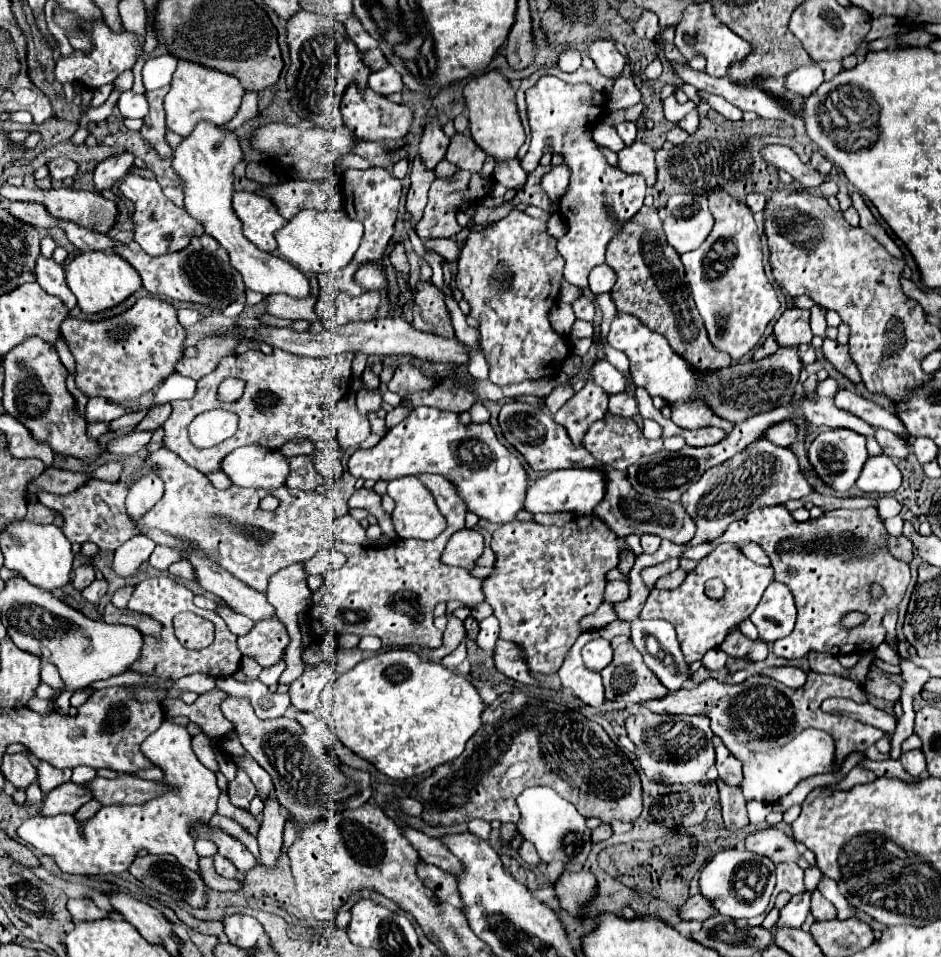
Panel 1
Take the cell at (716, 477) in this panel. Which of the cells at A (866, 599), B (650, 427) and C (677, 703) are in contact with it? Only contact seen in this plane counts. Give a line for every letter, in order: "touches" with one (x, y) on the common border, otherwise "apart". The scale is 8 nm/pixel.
A: touches (735, 521)
B: apart
C: apart

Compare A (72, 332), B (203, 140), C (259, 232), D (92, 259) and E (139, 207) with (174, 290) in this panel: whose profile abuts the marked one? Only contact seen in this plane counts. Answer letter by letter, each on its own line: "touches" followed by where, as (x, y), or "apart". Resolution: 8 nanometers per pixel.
A: touches (160, 296)
B: touches (228, 257)
C: apart
D: touches (130, 265)
E: touches (168, 252)

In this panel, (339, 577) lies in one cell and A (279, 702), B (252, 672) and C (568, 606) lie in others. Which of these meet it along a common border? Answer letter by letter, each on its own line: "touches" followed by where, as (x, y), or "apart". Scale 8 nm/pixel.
A: apart
B: apart
C: touches (482, 590)

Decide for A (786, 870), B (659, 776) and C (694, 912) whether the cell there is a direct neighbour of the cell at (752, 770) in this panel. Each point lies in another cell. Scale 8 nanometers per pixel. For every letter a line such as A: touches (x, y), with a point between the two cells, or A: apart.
A: apart
B: apart
C: apart

